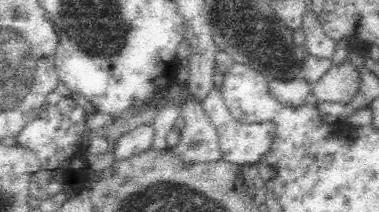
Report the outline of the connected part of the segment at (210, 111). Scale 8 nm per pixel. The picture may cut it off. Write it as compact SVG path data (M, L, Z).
M214 87L206 95L202 105L210 121L216 126L217 136L219 137L219 148L221 149L224 161L241 167L244 165L257 165L257 163L264 160L265 153L268 151L276 135L276 122L265 121L246 124L236 121L225 105L222 88Z

